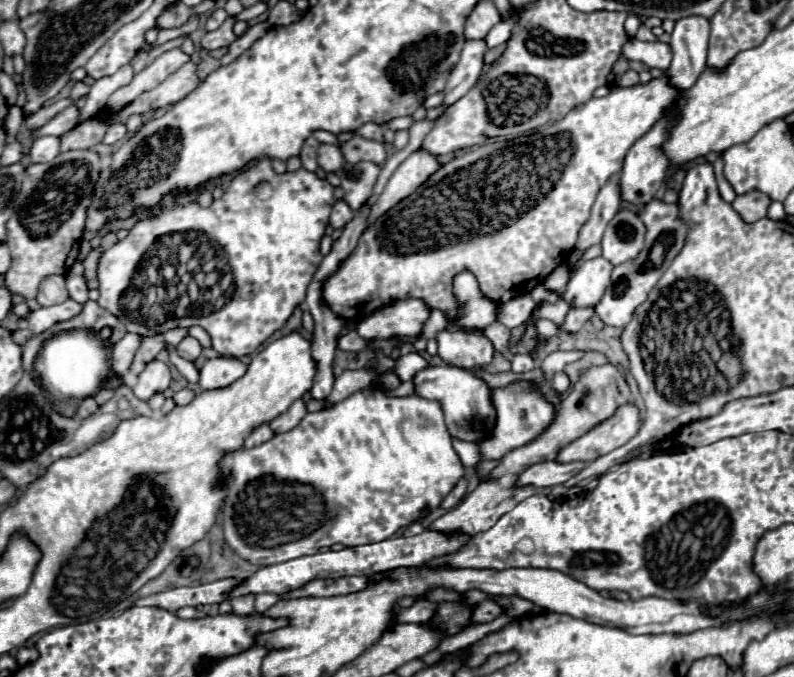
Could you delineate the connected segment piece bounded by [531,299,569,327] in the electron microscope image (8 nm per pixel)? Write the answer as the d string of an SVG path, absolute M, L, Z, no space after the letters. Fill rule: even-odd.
M557 299L555 303L543 301L543 303L539 303L539 305L533 309L531 317L533 317L533 319L541 319L541 317L547 317L547 319L555 321L555 325L559 327L559 325L563 323L563 319L565 319L567 311L569 311L569 305L567 305L563 299Z

